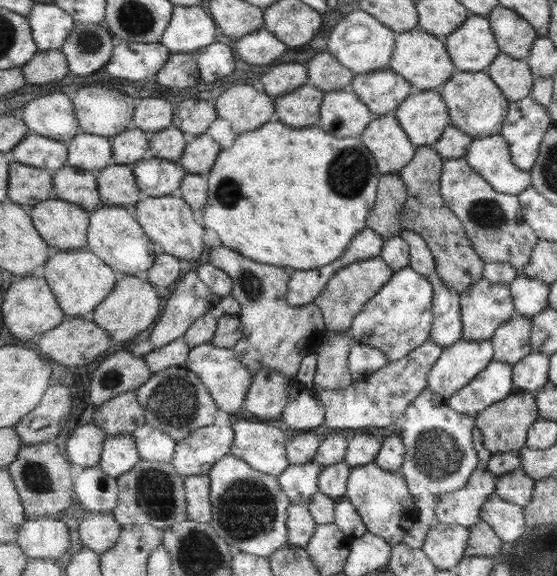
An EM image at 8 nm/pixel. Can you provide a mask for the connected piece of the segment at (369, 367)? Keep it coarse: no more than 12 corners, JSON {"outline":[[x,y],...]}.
{"outline":[[353,339],[349,371],[355,383],[389,362],[381,350]]}

